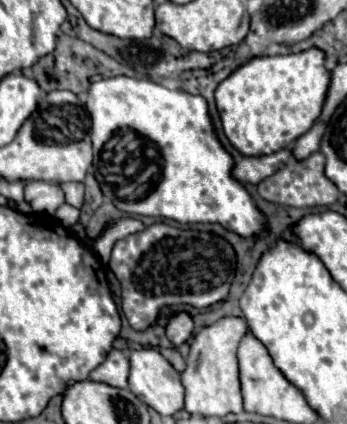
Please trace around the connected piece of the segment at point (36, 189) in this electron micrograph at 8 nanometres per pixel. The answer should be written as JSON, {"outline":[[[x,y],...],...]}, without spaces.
{"outline":[[[44,180],[28,182],[24,188],[24,196],[26,196],[28,204],[34,208],[34,212],[48,214],[48,216],[54,216],[58,206],[66,202],[64,190],[58,184],[44,182]]]}

